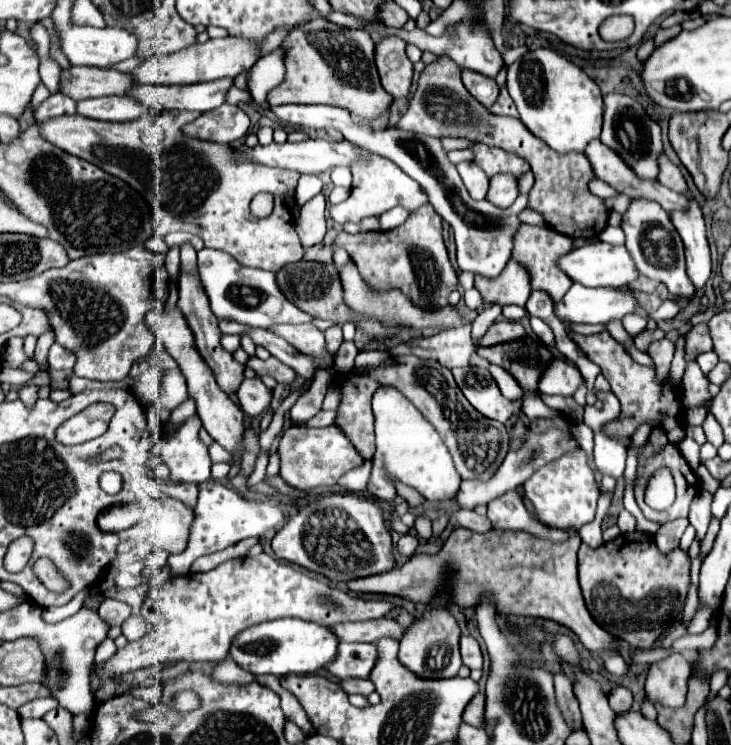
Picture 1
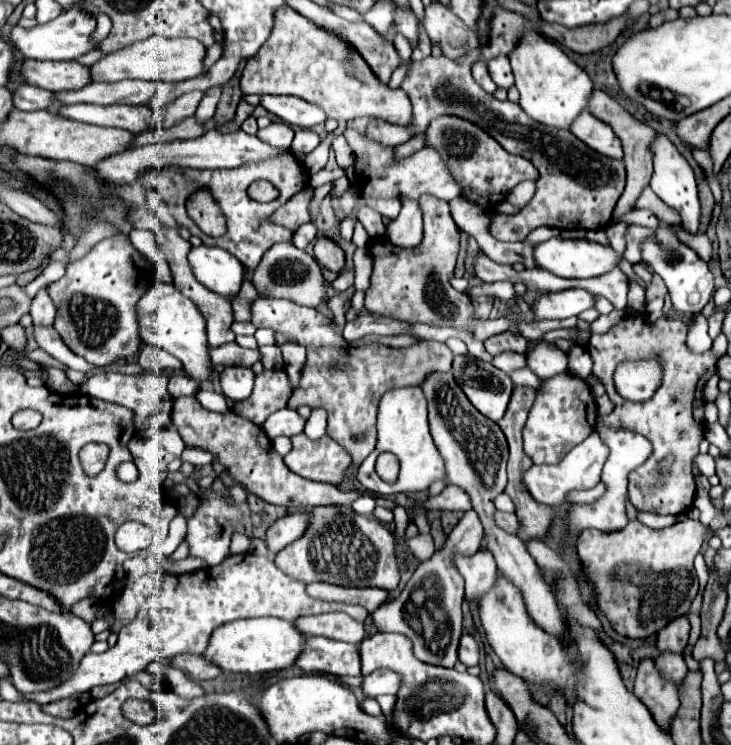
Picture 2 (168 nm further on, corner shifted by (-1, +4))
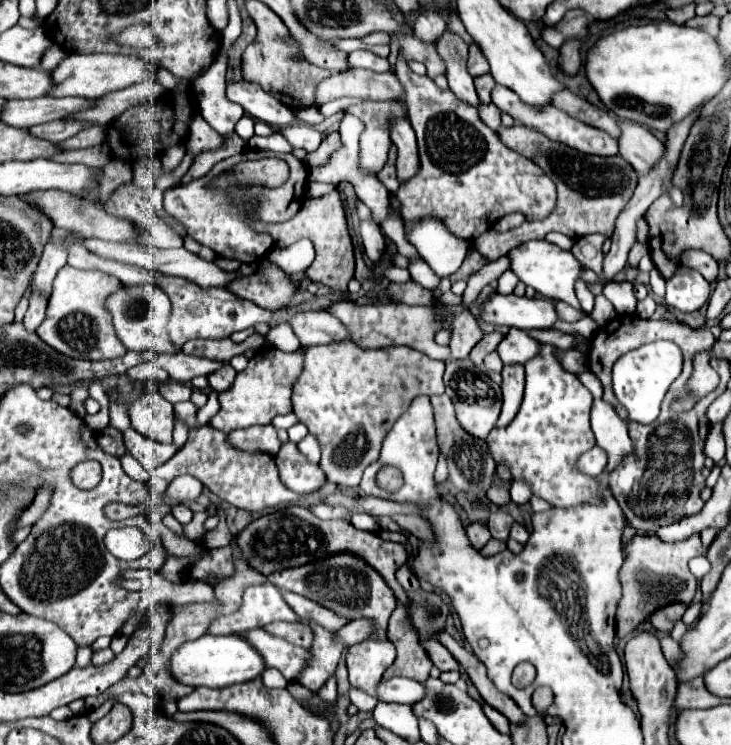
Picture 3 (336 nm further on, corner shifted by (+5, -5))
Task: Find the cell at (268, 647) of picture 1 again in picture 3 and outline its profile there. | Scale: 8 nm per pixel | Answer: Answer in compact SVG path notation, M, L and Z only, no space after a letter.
M203 635L195 641L183 643L169 657L171 675L191 687L229 687L235 683L247 683L259 677L265 669L261 655L239 635Z

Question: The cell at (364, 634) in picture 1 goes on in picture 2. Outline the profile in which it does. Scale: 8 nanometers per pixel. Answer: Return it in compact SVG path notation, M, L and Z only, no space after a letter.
M343 612L305 616L305 618L295 620L295 626L299 626L299 630L307 634L325 636L331 640L343 640L351 644L361 644L365 638L365 624L355 622L351 616Z

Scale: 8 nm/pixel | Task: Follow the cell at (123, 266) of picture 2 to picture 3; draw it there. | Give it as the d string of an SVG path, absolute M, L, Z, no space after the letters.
M65 265L53 281L53 295L49 299L47 315L37 335L59 353L73 359L99 361L99 359L113 359L113 357L125 355L127 349L117 339L111 317L105 311L107 295L111 295L119 287L121 287L121 281L113 275L107 275L97 269L81 271L81 269Z

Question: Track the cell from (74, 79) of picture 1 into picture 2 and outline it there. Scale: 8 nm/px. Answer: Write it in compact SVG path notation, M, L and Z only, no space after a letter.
M25 60L23 76L25 76L27 84L35 84L35 86L51 90L51 92L79 90L93 82L89 66L83 66L79 62Z

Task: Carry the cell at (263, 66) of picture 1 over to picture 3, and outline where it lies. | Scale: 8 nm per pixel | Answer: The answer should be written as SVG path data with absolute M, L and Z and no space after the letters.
M220 53L207 73L201 75L193 85L203 119L221 135L233 133L235 123L245 115L239 105L231 103L225 97L225 89L221 89L221 77L225 77L227 73L228 61L228 54Z

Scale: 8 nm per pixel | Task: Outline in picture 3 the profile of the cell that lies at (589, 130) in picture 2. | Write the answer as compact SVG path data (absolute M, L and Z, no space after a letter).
M503 85L493 87L491 99L501 111L509 113L517 123L521 123L521 125L525 125L529 129L535 129L535 131L547 135L553 141L561 141L561 143L565 143L565 145L569 145L569 147L573 147L577 151L583 151L583 153L593 153L593 155L603 155L603 157L617 155L617 141L611 139L605 131L593 129L593 127L589 127L585 123L579 123L577 119L571 119L567 113L563 113L561 109L557 109L553 105L545 107L545 111L533 111L533 107L525 107L525 103L521 103L521 99L517 99L517 95L511 89L503 87Z

